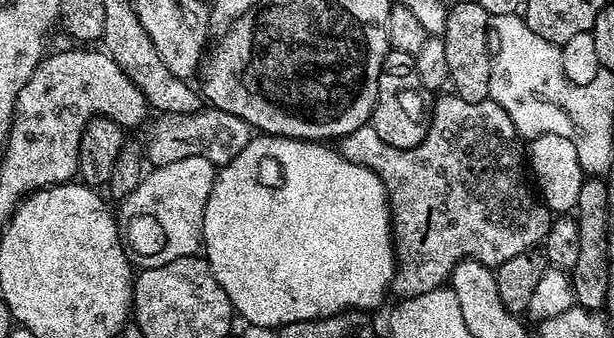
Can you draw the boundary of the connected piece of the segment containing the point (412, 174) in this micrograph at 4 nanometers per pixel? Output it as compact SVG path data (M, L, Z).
M456 95L449 96L442 97L439 101L437 98L433 102L428 135L416 147L397 149L388 143L384 143L384 139L380 139L380 135L376 135L373 125L369 123L361 125L359 129L349 133L347 137L341 138L336 145L338 152L342 154L344 159L348 159L360 167L368 167L368 171L375 173L384 183L386 198L390 201L390 224L394 234L394 256L396 258L392 289L395 294L398 292L397 296L402 299L422 295L424 291L443 288L450 280L450 273L461 261L469 259L491 267L508 263L508 259L514 258L515 255L529 253L535 247L541 246L550 230L552 220L550 208L540 200L539 194L535 192L528 180L528 169L524 164L524 145L512 123L512 119L508 119L508 113L489 99L480 103L468 103Z

